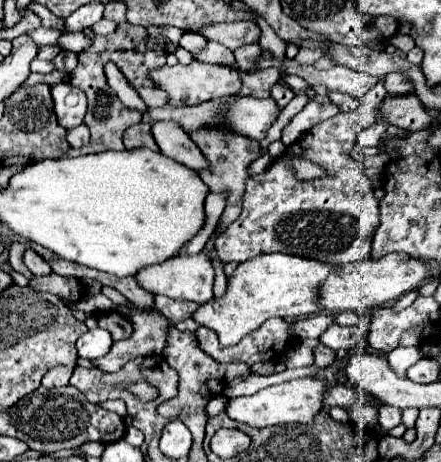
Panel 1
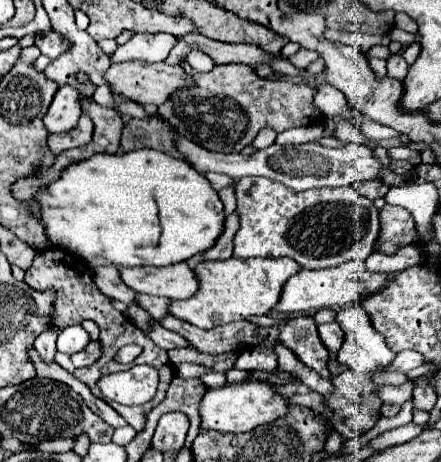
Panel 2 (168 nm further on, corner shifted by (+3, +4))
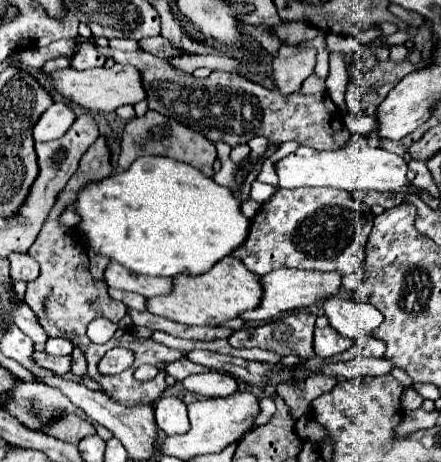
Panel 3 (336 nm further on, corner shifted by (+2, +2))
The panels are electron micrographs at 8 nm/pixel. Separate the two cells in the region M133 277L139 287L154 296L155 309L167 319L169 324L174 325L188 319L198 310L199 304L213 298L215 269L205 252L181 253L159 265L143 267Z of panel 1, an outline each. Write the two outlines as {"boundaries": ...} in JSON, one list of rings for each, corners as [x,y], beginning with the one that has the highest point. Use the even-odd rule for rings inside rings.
{"boundaries":[[[[201,252],[198,254],[181,253],[177,257],[170,258],[159,265],[150,265],[140,269],[133,276],[138,286],[148,293],[164,295],[170,299],[184,300],[194,303],[206,303],[213,298],[213,285],[215,279],[215,269],[208,254]]],[[[155,295],[154,298],[155,309],[173,325],[191,317],[199,307],[199,303],[170,299],[164,295]]]]}

